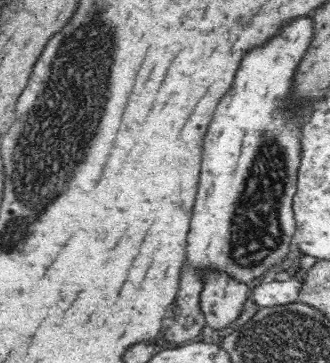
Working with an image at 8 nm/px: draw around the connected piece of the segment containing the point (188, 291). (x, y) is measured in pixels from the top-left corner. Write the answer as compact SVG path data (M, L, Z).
M300 16L298 20L292 20L290 24L284 24L280 30L278 30L278 36L272 36L264 46L258 46L258 48L252 48L244 58L242 58L242 64L238 68L238 76L234 78L234 84L230 88L230 92L226 92L226 96L220 100L216 112L214 112L214 120L210 122L210 128L208 128L208 134L206 134L206 140L204 140L204 156L202 156L202 170L200 173L200 184L198 184L198 196L196 196L196 204L194 204L194 212L192 212L192 222L190 222L190 234L188 234L188 244L186 247L187 257L185 264L182 268L182 272L179 280L179 292L176 298L176 318L168 321L168 332L166 336L162 336L162 342L158 342L160 346L171 347L178 346L178 344L185 344L186 342L195 342L197 337L202 333L202 328L207 324L204 319L204 315L201 312L199 298L202 291L202 281L200 281L200 268L217 268L222 272L227 272L232 278L250 284L251 286L262 278L262 274L267 272L270 266L274 266L278 260L282 260L286 254L290 254L290 261L293 256L294 247L292 234L296 232L296 224L294 224L294 212L292 212L292 196L296 194L296 176L298 176L298 166L300 166L300 126L302 122L306 120L306 116L310 114L312 110L312 103L308 103L304 110L297 112L298 118L288 116L286 113L286 106L290 102L290 89L292 87L292 76L296 72L296 66L300 64L302 56L306 52L306 48L310 46L312 42L312 18L308 16Z

